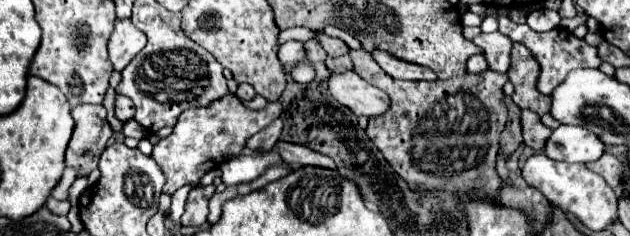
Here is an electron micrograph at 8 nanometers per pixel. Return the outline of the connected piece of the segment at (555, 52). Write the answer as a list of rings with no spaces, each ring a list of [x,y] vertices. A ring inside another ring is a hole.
[[[502,16],[498,30],[504,32],[514,42],[524,44],[530,52],[534,52],[536,60],[542,66],[538,88],[544,94],[552,94],[554,88],[558,88],[564,82],[564,78],[568,76],[568,72],[572,72],[576,68],[598,68],[600,66],[600,58],[596,54],[596,48],[594,46],[588,46],[584,40],[576,38],[572,32],[568,32],[564,28],[554,28],[554,30],[548,30],[548,32],[536,32],[536,30],[528,28],[528,24],[522,24],[520,26],[520,24],[514,24],[510,18],[504,18]]]

